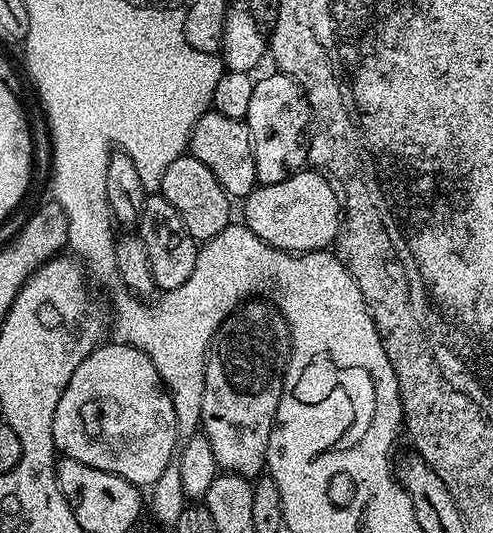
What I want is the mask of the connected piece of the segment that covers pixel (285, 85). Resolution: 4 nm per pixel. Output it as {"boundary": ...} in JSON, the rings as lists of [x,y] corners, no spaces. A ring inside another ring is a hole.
{"boundary":[[[276,73],[272,77],[264,77],[264,81],[255,83],[252,101],[248,104],[248,113],[244,120],[246,128],[250,131],[252,141],[252,153],[256,165],[256,177],[258,183],[275,183],[284,181],[290,175],[303,170],[307,166],[310,154],[310,137],[298,135],[294,125],[286,125],[286,131],[278,133],[278,125],[274,125],[272,133],[272,113],[276,111],[276,123],[280,123],[278,111],[310,111],[310,103],[306,100],[306,93],[292,76]]]}

